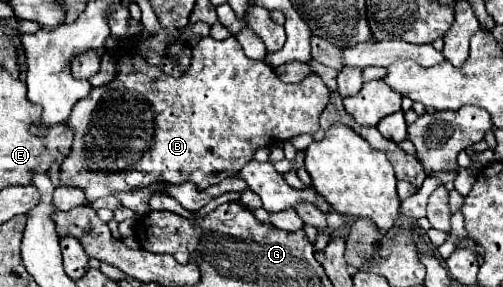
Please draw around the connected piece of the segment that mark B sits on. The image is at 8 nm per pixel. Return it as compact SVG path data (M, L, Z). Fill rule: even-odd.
M202 37L198 41L198 45L192 49L192 63L190 63L188 71L182 77L178 77L178 79L168 77L166 73L162 73L160 67L148 67L146 59L138 55L138 39L126 39L124 53L120 55L120 61L118 61L118 75L116 75L116 79L112 83L108 83L108 85L94 87L90 91L90 97L84 97L78 105L74 105L74 109L70 113L68 125L74 131L74 143L72 143L70 155L60 165L60 183L64 187L78 187L78 189L82 189L86 193L86 203L92 203L92 201L96 201L100 197L106 197L106 195L114 195L118 191L142 189L142 187L146 187L150 183L156 183L156 181L166 181L166 183L192 181L194 185L198 185L198 189L206 189L206 187L216 185L216 183L224 181L226 177L238 173L238 169L242 169L246 163L250 163L254 159L256 149L260 149L264 145L284 143L284 141L288 141L288 139L292 139L296 135L302 135L302 133L310 133L310 135L316 133L318 131L318 117L324 111L324 107L328 105L328 101L330 101L330 91L328 91L328 87L322 83L322 79L318 75L310 75L310 77L306 77L298 85L282 83L280 77L274 73L274 69L270 65L266 65L266 61L248 59L244 55L242 45L238 43L236 37L228 37L224 41L216 41L212 37Z

